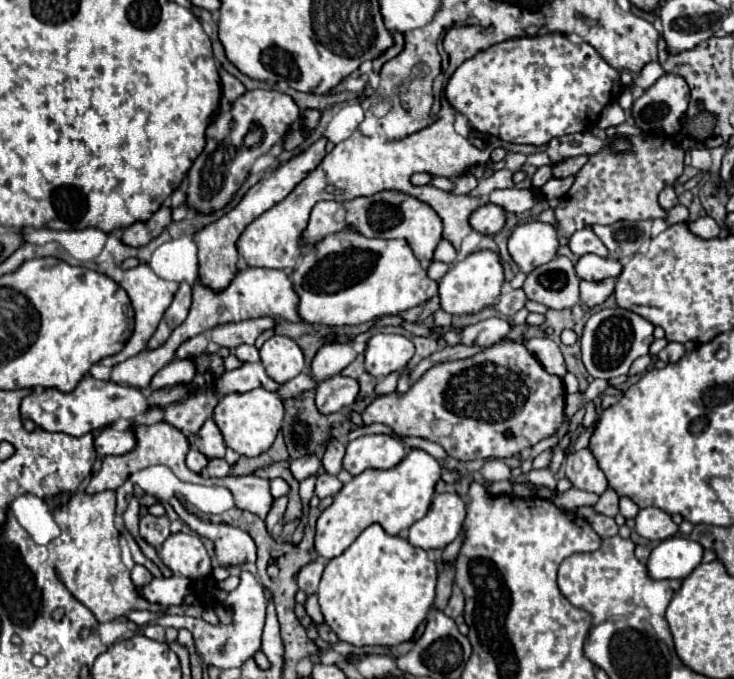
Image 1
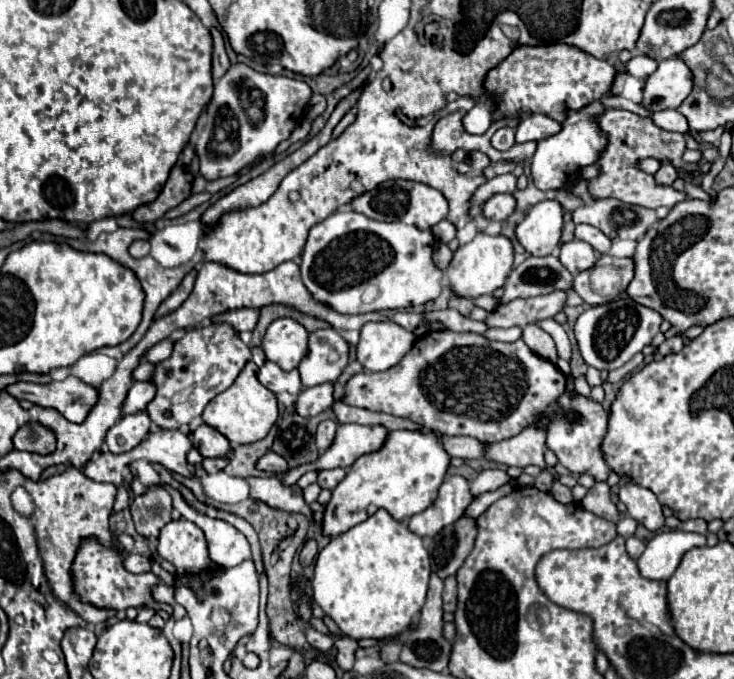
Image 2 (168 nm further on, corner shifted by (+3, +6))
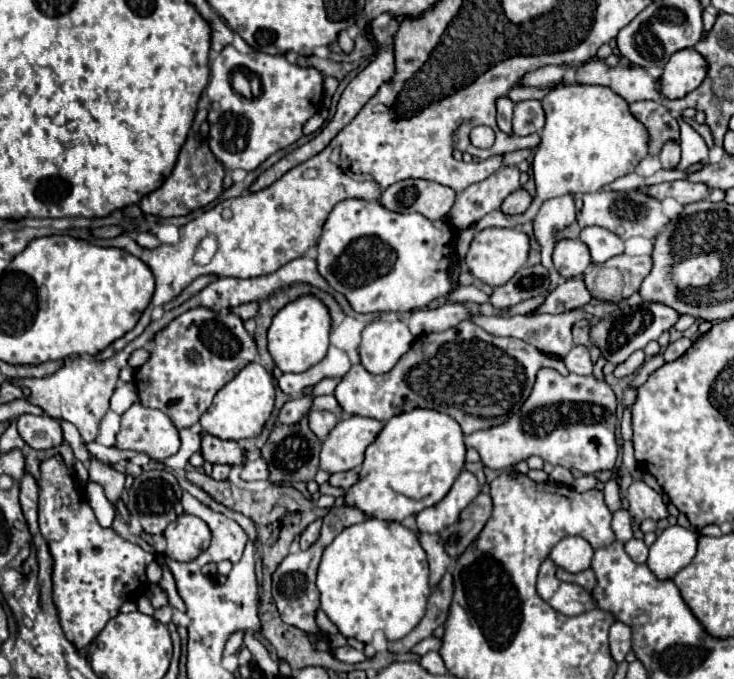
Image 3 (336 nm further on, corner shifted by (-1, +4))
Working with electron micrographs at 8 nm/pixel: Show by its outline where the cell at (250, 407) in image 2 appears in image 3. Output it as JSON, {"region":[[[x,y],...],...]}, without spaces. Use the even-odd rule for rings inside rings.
{"region":[[[257,362],[247,364],[229,384],[225,384],[217,396],[213,398],[213,404],[205,410],[201,416],[201,426],[207,434],[213,434],[221,440],[245,440],[245,438],[255,438],[263,432],[265,424],[271,418],[275,406],[275,386],[273,386],[273,376]]]}

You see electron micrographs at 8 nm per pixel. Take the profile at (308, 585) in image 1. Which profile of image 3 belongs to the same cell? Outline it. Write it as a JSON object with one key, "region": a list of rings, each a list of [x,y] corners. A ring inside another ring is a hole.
{"region":[[[315,520],[305,528],[305,532],[301,534],[301,548],[303,550],[307,550],[311,544],[315,544],[319,540],[319,530],[321,530],[321,520]]]}

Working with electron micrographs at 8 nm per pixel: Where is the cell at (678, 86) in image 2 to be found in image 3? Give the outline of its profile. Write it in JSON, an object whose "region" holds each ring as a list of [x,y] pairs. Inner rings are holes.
{"region":[[[685,48],[685,52],[675,52],[663,68],[663,76],[659,80],[659,90],[669,100],[685,98],[693,92],[705,78],[707,64],[693,48]]]}

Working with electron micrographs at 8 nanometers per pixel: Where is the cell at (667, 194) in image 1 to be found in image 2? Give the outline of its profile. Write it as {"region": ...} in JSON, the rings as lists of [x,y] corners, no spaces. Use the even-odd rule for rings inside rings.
{"region":[[[663,160],[663,162],[661,162],[661,168],[659,168],[657,174],[655,174],[655,180],[657,180],[659,184],[673,184],[677,176],[679,176],[679,174],[677,174],[677,168],[671,164],[671,160]]]}

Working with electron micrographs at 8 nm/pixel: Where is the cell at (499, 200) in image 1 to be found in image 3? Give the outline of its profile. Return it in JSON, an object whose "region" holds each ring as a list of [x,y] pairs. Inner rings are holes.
{"region":[[[503,166],[487,180],[477,182],[461,192],[447,216],[447,222],[455,228],[469,228],[485,214],[499,210],[501,202],[519,188],[519,170]]]}

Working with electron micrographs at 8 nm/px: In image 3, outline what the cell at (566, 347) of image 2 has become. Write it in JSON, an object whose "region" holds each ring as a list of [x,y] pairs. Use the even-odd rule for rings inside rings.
{"region":[[[543,368],[537,374],[531,396],[521,410],[509,418],[509,424],[473,432],[465,438],[465,444],[481,454],[481,462],[487,468],[495,470],[513,468],[517,462],[533,454],[553,466],[561,464],[583,474],[613,470],[619,456],[615,442],[615,408],[617,398],[605,380],[599,382],[593,376],[579,374],[561,376],[551,368]]]}

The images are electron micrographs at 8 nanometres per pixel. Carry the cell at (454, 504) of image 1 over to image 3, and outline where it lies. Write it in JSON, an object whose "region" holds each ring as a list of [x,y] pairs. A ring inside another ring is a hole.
{"region":[[[461,472],[453,488],[445,494],[439,504],[425,508],[417,514],[417,530],[423,534],[439,534],[443,528],[451,526],[457,520],[459,512],[467,508],[477,496],[479,484],[475,476],[471,472]]]}

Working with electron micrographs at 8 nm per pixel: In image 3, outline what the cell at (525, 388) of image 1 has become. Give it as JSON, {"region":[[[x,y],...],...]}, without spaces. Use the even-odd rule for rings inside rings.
{"region":[[[465,320],[445,332],[417,336],[411,350],[387,374],[381,374],[381,376],[371,374],[361,364],[351,366],[351,370],[343,376],[341,384],[337,386],[335,398],[339,400],[341,408],[345,408],[345,412],[357,414],[357,416],[369,416],[379,422],[387,422],[393,416],[411,412],[413,408],[437,410],[437,412],[443,412],[443,414],[451,416],[453,420],[457,420],[463,434],[469,436],[477,430],[505,424],[511,418],[511,414],[515,414],[523,406],[523,402],[529,398],[533,384],[535,384],[535,376],[541,368],[553,368],[563,376],[569,374],[561,358],[545,356],[531,344],[517,340],[517,338],[493,336],[493,334],[485,332],[483,328],[475,326],[473,322]]]}

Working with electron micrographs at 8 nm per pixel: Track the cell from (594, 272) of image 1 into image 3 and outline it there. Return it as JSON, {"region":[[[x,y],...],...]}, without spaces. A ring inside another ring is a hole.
{"region":[[[559,240],[553,252],[553,264],[561,276],[573,278],[583,274],[591,264],[591,252],[581,240]]]}

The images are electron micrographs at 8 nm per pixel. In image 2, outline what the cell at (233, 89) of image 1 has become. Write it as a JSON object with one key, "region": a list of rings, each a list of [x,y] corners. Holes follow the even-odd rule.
{"region":[[[211,30],[211,34],[213,34],[213,78],[217,80],[219,76],[223,76],[227,72],[231,62],[229,62],[227,52],[225,52],[223,34],[219,30]]]}

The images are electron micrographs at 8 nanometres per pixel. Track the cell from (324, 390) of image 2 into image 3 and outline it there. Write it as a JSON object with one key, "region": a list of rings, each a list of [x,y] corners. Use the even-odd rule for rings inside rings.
{"region":[[[311,394],[289,400],[289,402],[281,408],[281,412],[279,412],[279,422],[297,424],[301,418],[307,418],[307,416],[311,414],[311,404],[313,404],[313,396],[311,396]]]}

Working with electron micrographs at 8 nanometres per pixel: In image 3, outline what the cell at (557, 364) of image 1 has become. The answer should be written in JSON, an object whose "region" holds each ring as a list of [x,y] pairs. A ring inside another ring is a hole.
{"region":[[[582,309],[571,310],[565,314],[557,314],[557,316],[549,316],[549,314],[533,314],[533,316],[513,316],[513,318],[499,318],[499,316],[473,316],[471,322],[481,326],[483,330],[487,330],[493,336],[513,336],[519,338],[531,346],[535,346],[539,352],[545,352],[547,356],[555,356],[555,358],[563,358],[567,356],[567,352],[573,348],[573,340],[571,340],[571,326],[581,319],[589,320],[591,315]]]}

